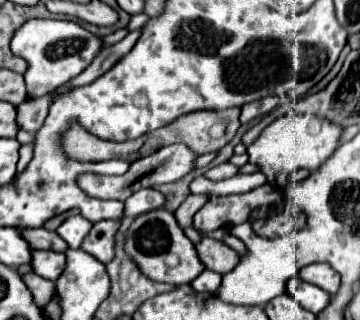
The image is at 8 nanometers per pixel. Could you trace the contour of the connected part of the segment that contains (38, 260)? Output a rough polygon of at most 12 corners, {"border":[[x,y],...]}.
{"border":[[35,250],[35,274],[55,282],[65,258],[51,250]]}

